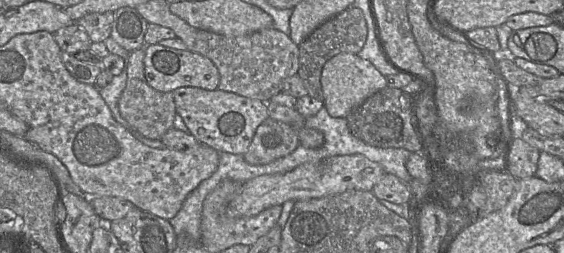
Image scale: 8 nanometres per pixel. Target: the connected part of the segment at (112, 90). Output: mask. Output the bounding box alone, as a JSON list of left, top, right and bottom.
[98,60,166,149]

